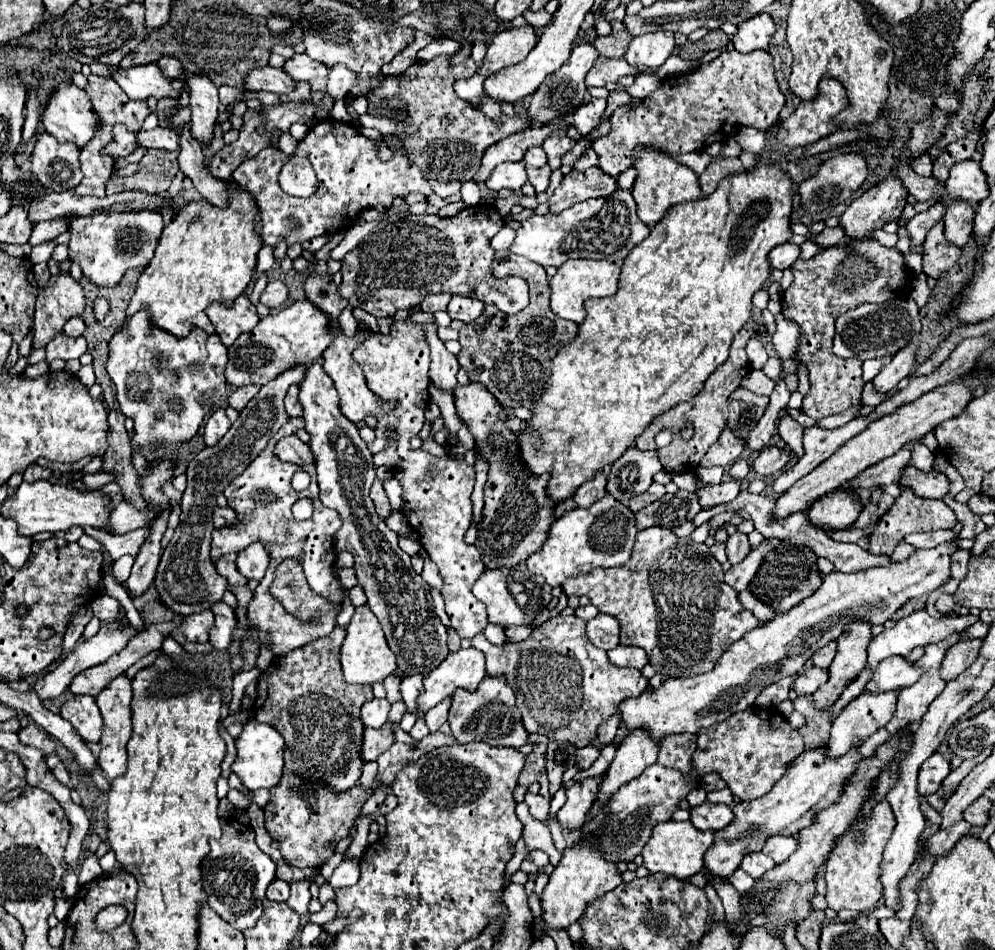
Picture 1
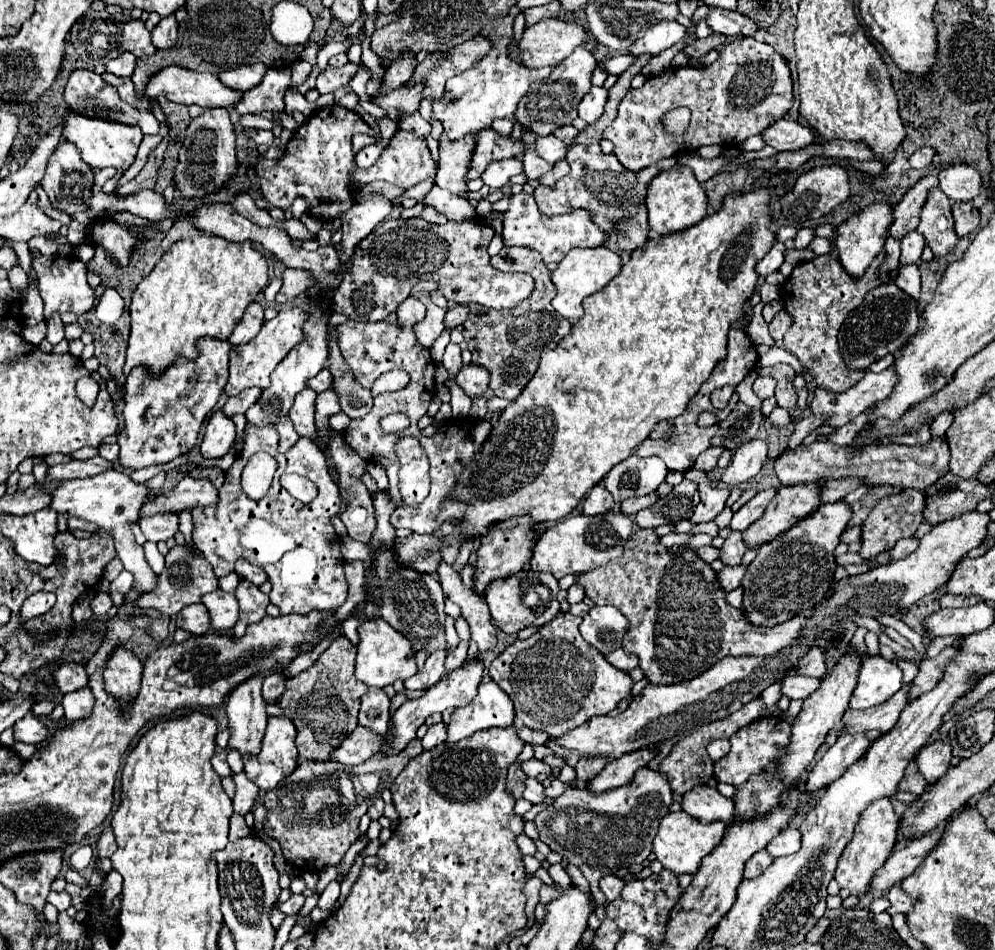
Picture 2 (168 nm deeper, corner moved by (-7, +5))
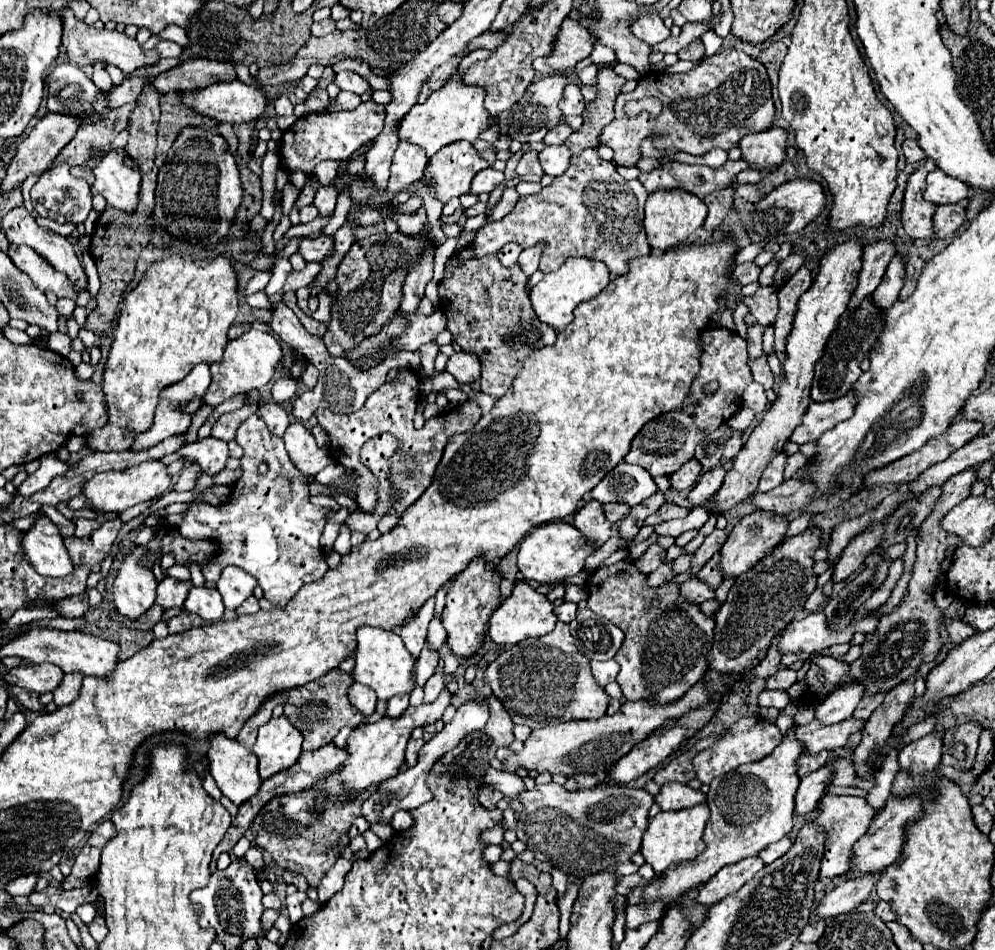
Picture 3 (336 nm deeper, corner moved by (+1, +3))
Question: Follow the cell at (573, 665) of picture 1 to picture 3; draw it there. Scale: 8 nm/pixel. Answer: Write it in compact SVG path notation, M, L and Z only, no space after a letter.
M557 623L555 629L543 637L531 637L527 641L521 641L509 649L505 649L505 655L499 655L487 669L483 681L491 687L493 695L503 703L507 713L511 715L511 721L515 725L527 725L531 729L557 725L571 719L597 719L605 715L607 705L611 701L609 693L595 681L591 673L589 659L577 651L573 637L569 633L567 623Z

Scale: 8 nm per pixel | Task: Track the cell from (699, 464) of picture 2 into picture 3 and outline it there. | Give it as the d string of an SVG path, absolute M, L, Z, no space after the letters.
M689 459L687 463L681 465L679 471L675 471L675 473L669 477L671 487L673 487L673 489L689 489L691 485L697 483L697 479L701 477L701 473L703 473L701 463L695 461L695 459Z

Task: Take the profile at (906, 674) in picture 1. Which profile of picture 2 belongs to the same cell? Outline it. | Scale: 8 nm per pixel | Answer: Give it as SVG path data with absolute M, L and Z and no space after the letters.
M869 657L859 669L849 709L869 709L887 701L901 689L901 677L903 673L895 663L881 657Z

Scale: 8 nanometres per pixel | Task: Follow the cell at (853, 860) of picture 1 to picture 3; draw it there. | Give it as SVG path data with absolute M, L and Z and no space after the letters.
M825 795L821 801L821 809L823 811L817 815L817 821L827 831L825 855L821 861L821 877L835 879L839 875L845 875L853 867L853 845L867 833L877 811L863 797L851 795Z

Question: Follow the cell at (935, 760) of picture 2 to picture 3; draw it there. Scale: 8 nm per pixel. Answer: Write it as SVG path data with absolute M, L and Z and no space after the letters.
M931 733L909 743L899 753L899 767L913 777L921 773L933 773L941 761L941 745L941 737Z

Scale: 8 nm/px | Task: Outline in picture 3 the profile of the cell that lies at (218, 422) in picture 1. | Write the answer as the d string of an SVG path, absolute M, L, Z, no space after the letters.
M205 437L201 441L189 443L185 447L181 447L179 451L165 456L161 459L165 465L169 465L181 457L187 457L193 463L201 465L201 471L205 475L215 475L225 467L227 461L227 443L215 437Z

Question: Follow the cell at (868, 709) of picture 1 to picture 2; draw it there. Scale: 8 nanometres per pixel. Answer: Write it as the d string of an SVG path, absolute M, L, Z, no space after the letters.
M841 733L837 743L825 753L825 757L815 765L815 769L809 773L809 779L805 783L807 793L817 793L825 787L829 787L837 777L845 773L847 767L857 763L865 755L865 749L871 745L863 733L851 735Z

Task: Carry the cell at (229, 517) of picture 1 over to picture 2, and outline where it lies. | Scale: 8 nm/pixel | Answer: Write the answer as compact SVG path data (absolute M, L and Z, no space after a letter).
M185 477L179 485L157 497L149 497L141 507L141 515L149 517L155 513L181 513L185 507L203 507L217 503L217 489L209 479Z

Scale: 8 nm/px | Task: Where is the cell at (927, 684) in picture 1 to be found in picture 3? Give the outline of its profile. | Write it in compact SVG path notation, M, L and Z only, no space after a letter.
M851 717L837 725L823 725L821 721L811 721L807 725L799 725L797 737L805 741L805 751L823 751L823 749L837 749L847 743L847 737L853 733L859 733L865 727L863 719Z

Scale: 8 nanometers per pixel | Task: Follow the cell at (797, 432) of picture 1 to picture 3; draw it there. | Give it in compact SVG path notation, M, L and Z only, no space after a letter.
M762 355L760 358L749 360L749 367L751 367L751 373L753 373L753 379L759 381L761 385L765 385L765 389L773 389L775 387L775 377L769 369L767 358Z

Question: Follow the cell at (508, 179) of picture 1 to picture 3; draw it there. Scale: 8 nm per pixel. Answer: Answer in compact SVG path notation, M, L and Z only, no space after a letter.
M487 167L483 171L479 171L473 181L471 181L471 193L479 195L479 193L491 193L501 181L503 181L503 173L495 171L493 167Z

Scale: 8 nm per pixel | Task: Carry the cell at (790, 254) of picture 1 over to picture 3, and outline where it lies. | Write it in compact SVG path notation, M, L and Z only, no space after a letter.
M747 261L747 263L735 265L735 269L733 269L733 277L741 285L747 285L747 283L757 281L759 279L759 273L761 273L761 267L755 261Z

